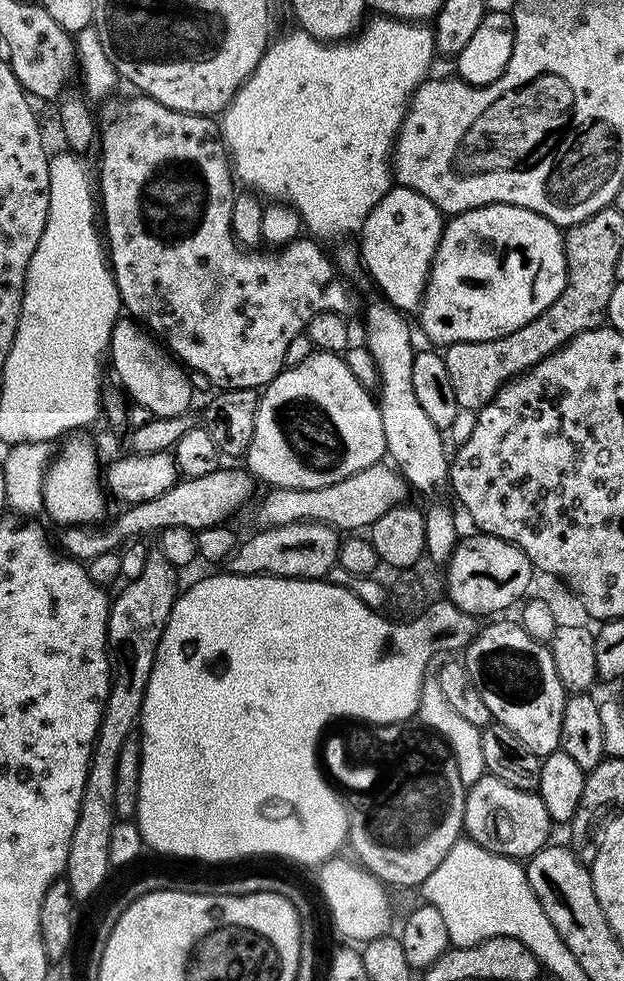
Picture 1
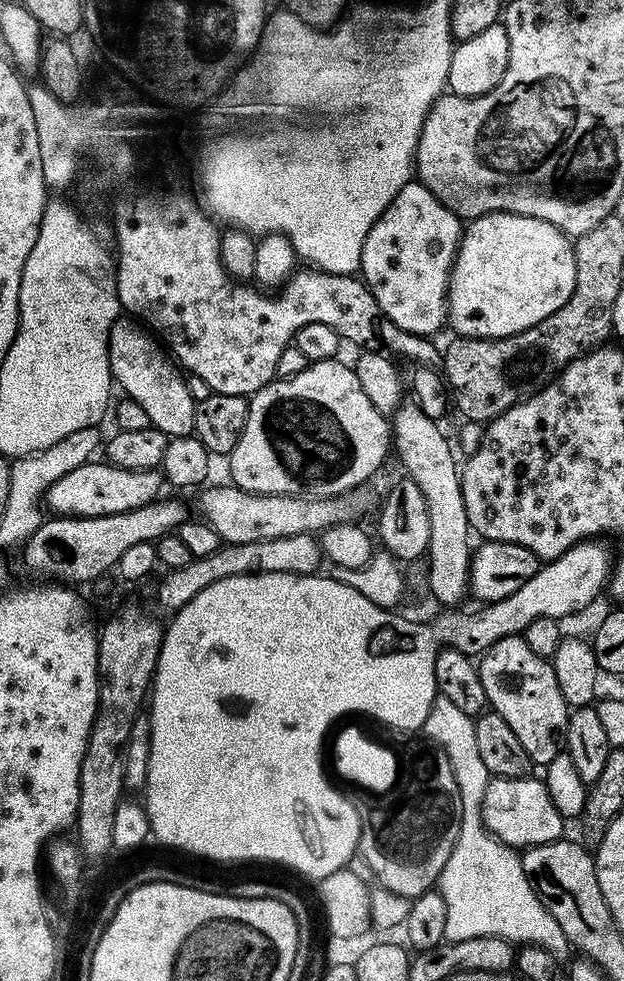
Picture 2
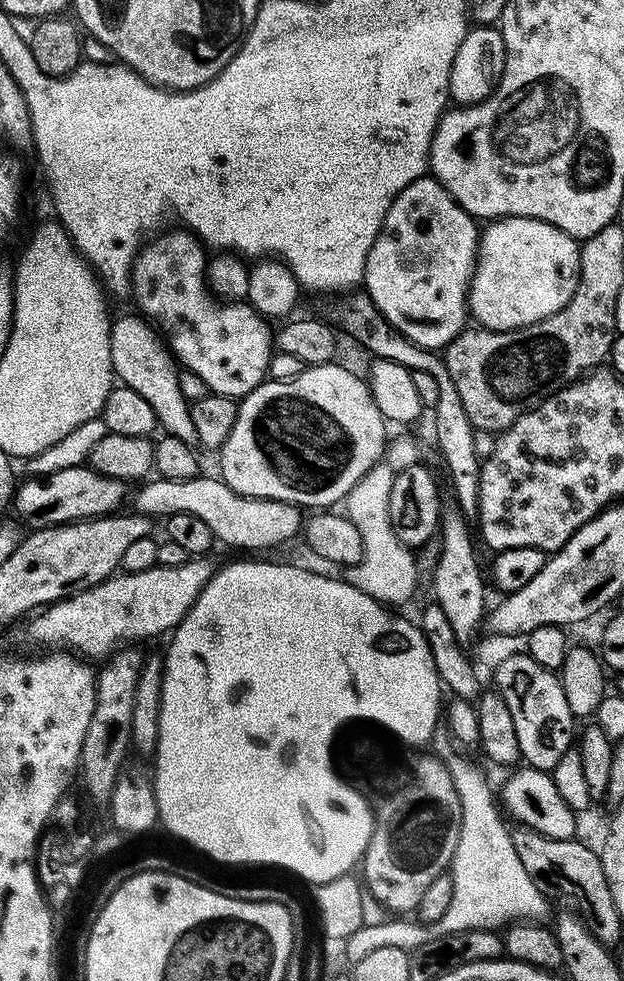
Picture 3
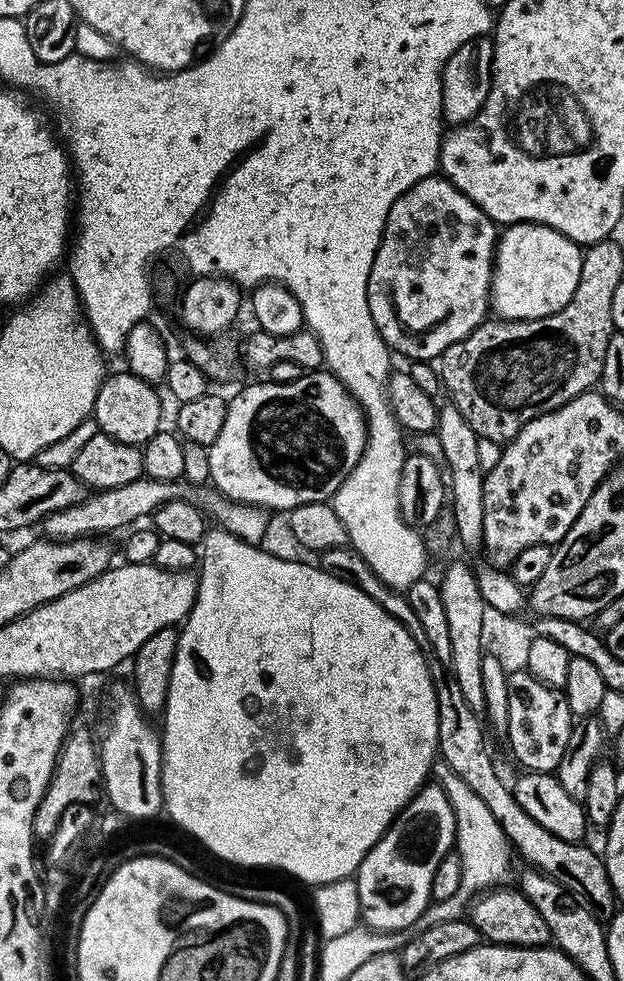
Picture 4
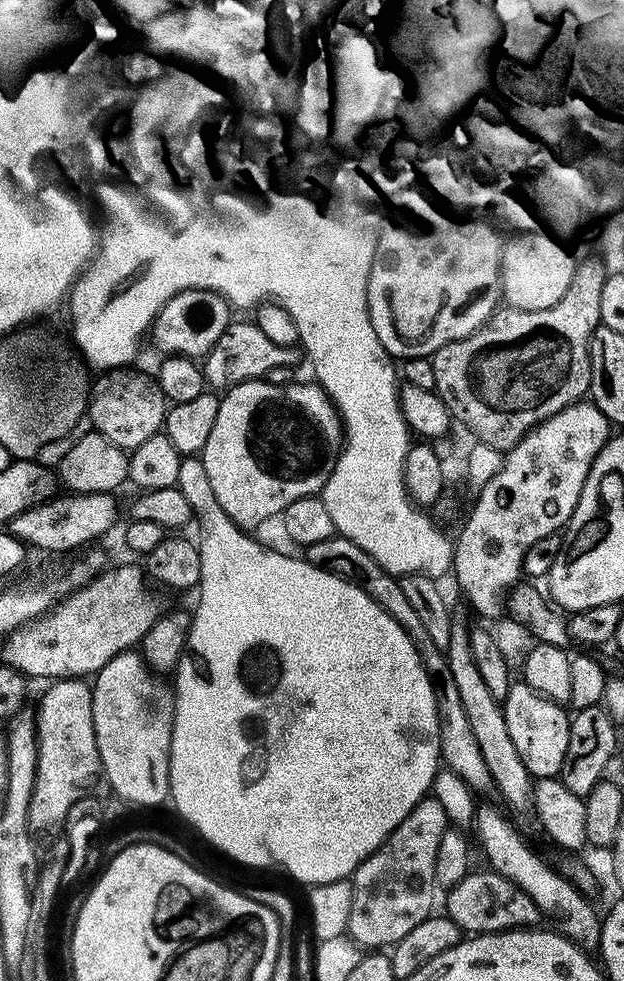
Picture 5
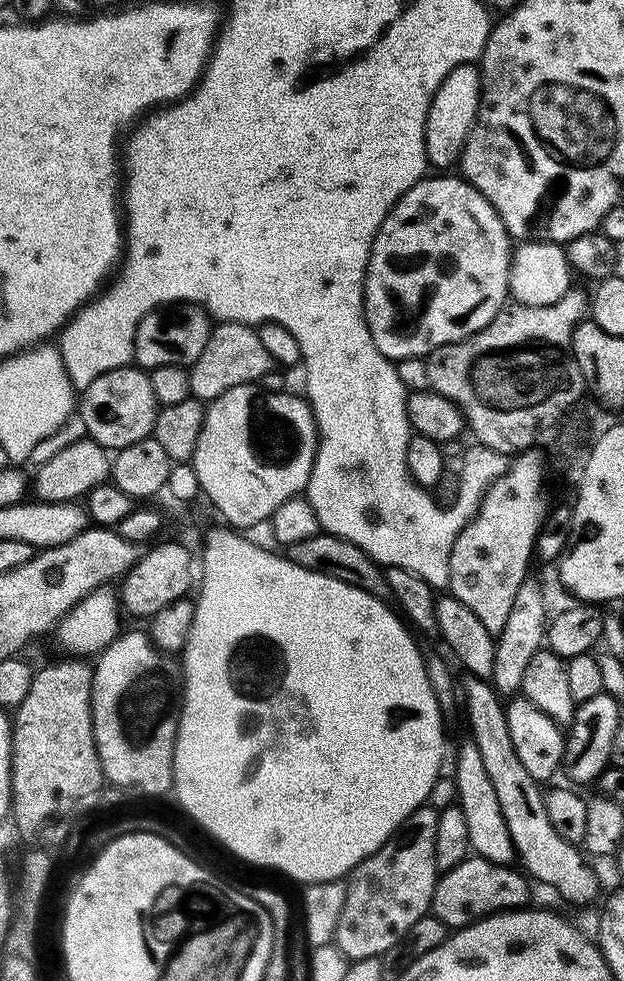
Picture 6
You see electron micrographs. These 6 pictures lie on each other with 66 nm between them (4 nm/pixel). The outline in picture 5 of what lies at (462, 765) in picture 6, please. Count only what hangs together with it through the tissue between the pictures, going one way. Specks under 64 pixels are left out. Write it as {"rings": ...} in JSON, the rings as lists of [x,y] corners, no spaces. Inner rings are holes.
{"rings":[[[482,804],[477,807],[477,812],[475,814],[475,823],[480,824],[480,830],[478,832],[478,840],[482,846],[483,852],[488,858],[489,864],[494,868],[493,873],[495,875],[500,875],[504,879],[508,880],[512,884],[516,884],[531,901],[534,902],[535,906],[541,913],[545,916],[555,916],[556,919],[561,920],[560,928],[561,930],[572,939],[576,940],[580,945],[586,948],[592,948],[599,945],[602,938],[602,926],[600,923],[599,915],[596,916],[595,907],[592,902],[588,900],[586,896],[580,891],[578,887],[571,880],[565,876],[560,876],[553,867],[547,866],[543,860],[538,858],[533,851],[527,849],[517,833],[506,821],[499,815],[498,811],[494,807]]]}

